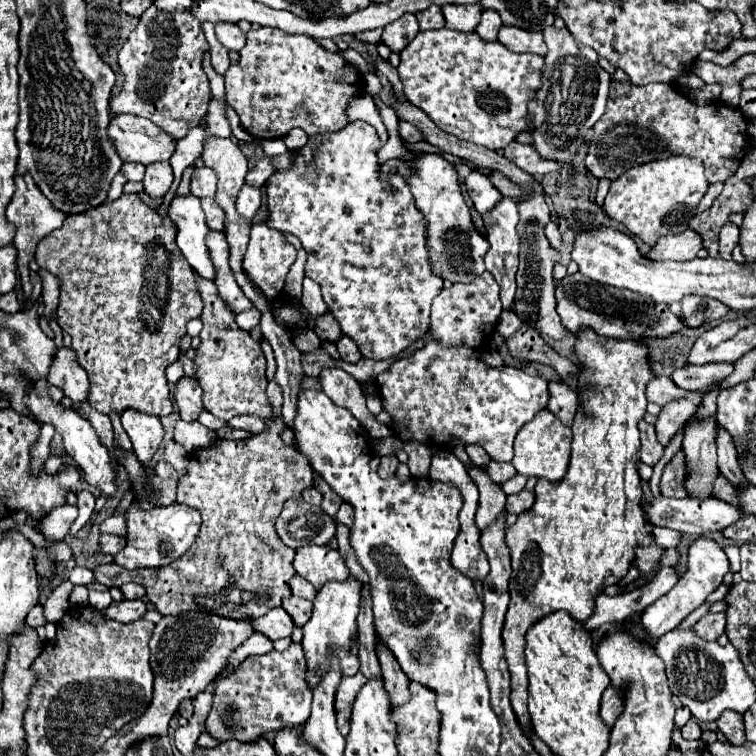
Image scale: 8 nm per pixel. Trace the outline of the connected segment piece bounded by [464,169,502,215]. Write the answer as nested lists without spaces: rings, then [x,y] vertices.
[[[476,169],[464,179],[464,185],[466,185],[466,191],[468,191],[468,195],[470,195],[474,207],[480,215],[488,213],[502,197],[496,191],[496,187],[490,183],[490,179],[484,173],[476,171]]]

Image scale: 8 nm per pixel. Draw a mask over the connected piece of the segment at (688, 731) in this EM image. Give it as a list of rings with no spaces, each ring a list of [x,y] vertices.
[[[690,719],[682,729],[682,737],[684,739],[700,739],[700,735],[702,735],[702,729],[694,719]]]

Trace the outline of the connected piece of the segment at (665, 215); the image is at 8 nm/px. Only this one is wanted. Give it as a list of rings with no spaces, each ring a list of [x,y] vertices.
[[[676,155],[632,167],[612,181],[604,201],[604,211],[610,219],[626,225],[632,235],[652,247],[656,245],[658,237],[668,233],[682,233],[688,229],[688,221],[694,217],[694,209],[706,189],[708,181],[704,177],[702,161]]]

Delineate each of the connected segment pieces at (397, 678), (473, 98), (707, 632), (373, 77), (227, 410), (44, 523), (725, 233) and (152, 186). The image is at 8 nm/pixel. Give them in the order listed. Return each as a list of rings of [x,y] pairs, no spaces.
[[[376,647],[378,659],[382,665],[382,679],[384,679],[384,689],[388,689],[390,697],[390,707],[398,707],[400,703],[408,701],[408,679],[402,673],[400,665],[396,663],[394,655],[386,647]]]
[[[436,29],[418,33],[410,45],[400,53],[400,79],[404,83],[406,99],[422,109],[436,127],[456,135],[458,139],[482,145],[486,149],[498,151],[516,139],[518,133],[530,131],[528,121],[528,101],[536,97],[542,83],[544,57],[534,53],[514,53],[508,51],[498,41],[484,41],[476,33],[458,33],[452,29]]]
[[[708,613],[694,625],[694,629],[702,639],[716,641],[724,633],[724,625],[726,625],[724,613]]]
[[[366,73],[364,75],[364,89],[372,97],[380,95],[380,91],[382,91],[382,79],[376,73]]]
[[[196,275],[200,295],[204,301],[202,311],[202,323],[204,329],[200,331],[200,347],[196,349],[198,355],[194,359],[196,363],[196,377],[204,391],[204,407],[220,417],[220,419],[232,419],[236,415],[254,415],[260,419],[272,419],[272,405],[266,397],[266,385],[268,379],[264,375],[266,371],[266,359],[260,349],[260,343],[256,343],[248,331],[240,329],[236,325],[236,313],[220,299],[216,285],[212,281],[200,279]]]
[[[74,505],[56,507],[56,509],[48,511],[48,515],[44,515],[44,519],[38,519],[34,529],[44,535],[46,543],[62,541],[68,533],[70,525],[74,523],[76,515],[78,515],[78,507],[74,507]]]
[[[726,223],[720,229],[720,257],[722,259],[732,259],[732,249],[738,245],[740,229],[734,223]]]
[[[158,161],[146,167],[146,177],[144,177],[144,189],[146,195],[150,197],[164,197],[164,193],[170,189],[174,181],[174,173],[168,161]]]

